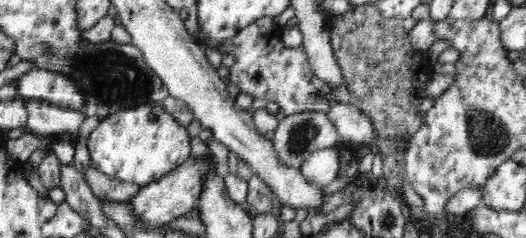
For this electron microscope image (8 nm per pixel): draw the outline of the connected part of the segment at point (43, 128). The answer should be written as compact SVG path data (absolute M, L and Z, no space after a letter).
M26 100L29 130L33 134L53 135L69 132L75 134L86 115L82 111L73 111L51 105L45 100Z

